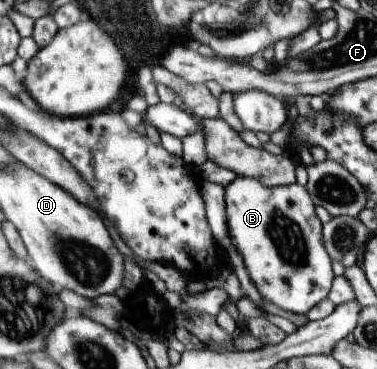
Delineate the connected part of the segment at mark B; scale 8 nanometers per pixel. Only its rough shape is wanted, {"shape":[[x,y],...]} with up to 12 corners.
{"shape":[[226,187],[264,299],[309,314],[336,277],[310,191]]}

